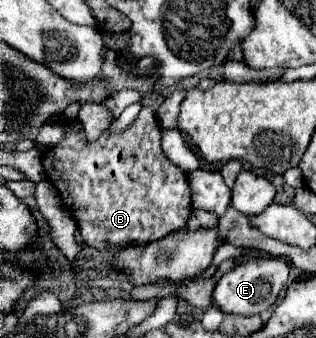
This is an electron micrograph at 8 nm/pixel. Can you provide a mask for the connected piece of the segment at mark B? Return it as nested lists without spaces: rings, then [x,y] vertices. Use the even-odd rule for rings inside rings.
[[[147,106],[121,134],[105,130],[93,142],[81,132],[81,124],[73,122],[59,144],[43,152],[43,170],[77,220],[83,240],[103,254],[187,226],[191,214],[187,174],[163,154],[161,128]]]

